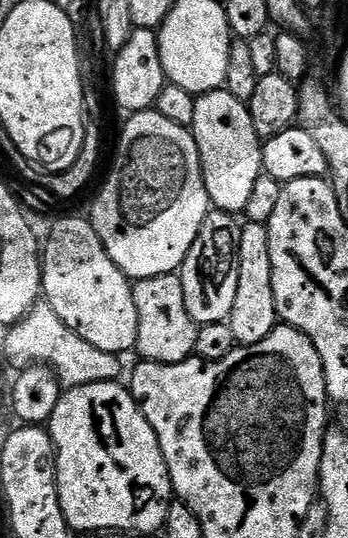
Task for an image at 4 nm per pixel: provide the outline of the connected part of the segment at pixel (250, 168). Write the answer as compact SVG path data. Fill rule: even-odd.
M225 88L213 89L196 100L196 119L192 126L194 142L202 160L204 187L217 212L245 214L256 179L262 176L262 146L247 102L236 99Z

